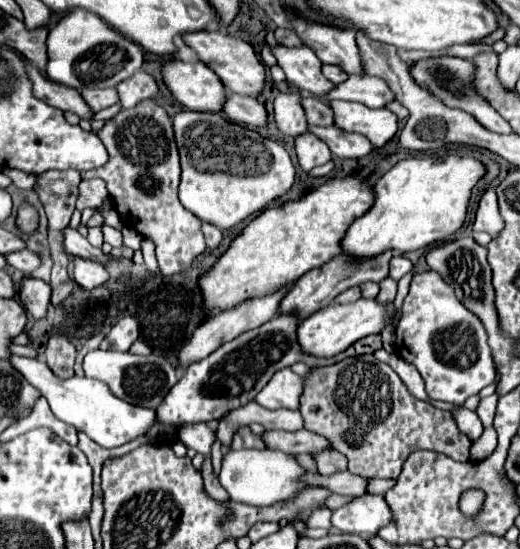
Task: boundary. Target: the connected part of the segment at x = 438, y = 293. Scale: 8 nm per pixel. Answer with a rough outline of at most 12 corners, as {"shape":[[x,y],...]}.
{"shape":[[432,270],[414,274],[396,352],[432,400],[496,376],[488,334]]}

